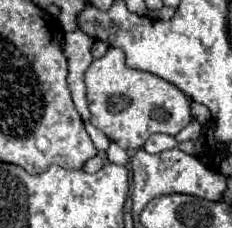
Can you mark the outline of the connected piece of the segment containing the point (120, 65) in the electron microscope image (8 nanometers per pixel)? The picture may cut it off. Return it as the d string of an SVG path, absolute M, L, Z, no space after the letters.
M108 49L104 57L92 61L84 73L84 81L90 123L122 149L140 149L154 133L176 135L192 121L188 97L178 87L152 73L130 69L120 49Z

